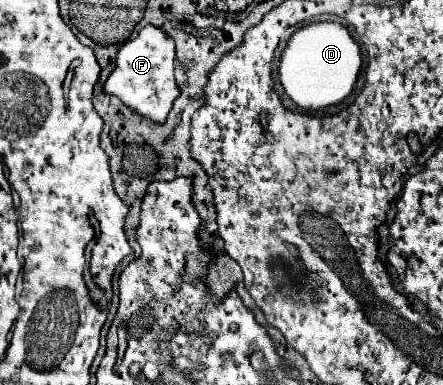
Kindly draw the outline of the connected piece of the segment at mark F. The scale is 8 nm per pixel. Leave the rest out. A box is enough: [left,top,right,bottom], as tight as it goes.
[104,25,180,123]

